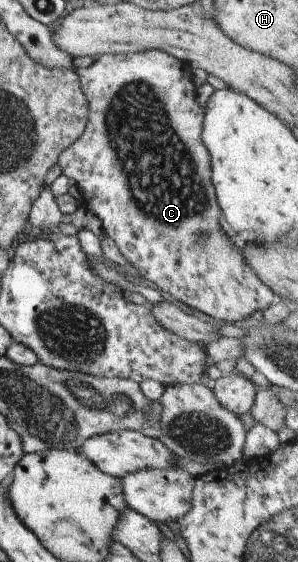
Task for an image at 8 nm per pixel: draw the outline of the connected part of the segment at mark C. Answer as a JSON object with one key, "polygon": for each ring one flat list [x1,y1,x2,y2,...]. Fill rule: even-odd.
{"polygon":[[145,50,128,54,101,54,87,67,70,66,70,68,76,73,80,90,86,99,88,120,83,133,69,147,61,151,56,163,61,168,62,174,67,179,71,179,78,187,83,201,82,205,95,214,95,217,100,221,103,233,113,240,113,243,123,255,123,259,128,261,131,267,135,267,137,273,143,278,171,295,175,301,181,301,190,309,201,311,201,313,213,317,215,321,219,319,219,321,227,324,244,324,251,321,251,315,255,311,263,311,269,305,275,304,277,302,276,295,269,291,254,272,243,263,239,253,233,249,234,245,227,241,225,233,221,231,220,207,215,200,214,189,210,180,209,152,201,141,204,111,199,108,196,102,196,89,193,86,190,67,164,51]]}

